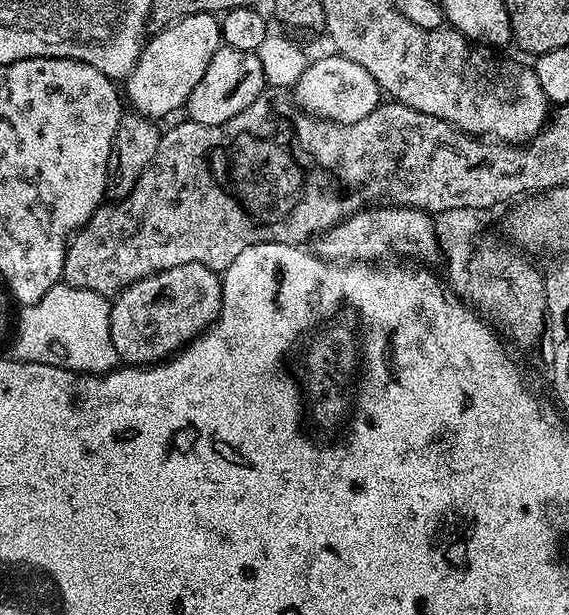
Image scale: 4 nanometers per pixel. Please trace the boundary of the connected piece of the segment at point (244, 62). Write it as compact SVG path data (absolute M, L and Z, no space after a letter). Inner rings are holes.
M220 45L219 50L213 52L213 60L209 60L209 68L205 68L205 76L197 80L197 88L193 88L189 96L185 107L186 117L197 124L225 124L225 120L233 120L237 112L245 112L245 108L249 108L249 104L253 104L253 100L257 100L257 96L263 93L264 89L263 69L258 53L241 52L241 48Z

